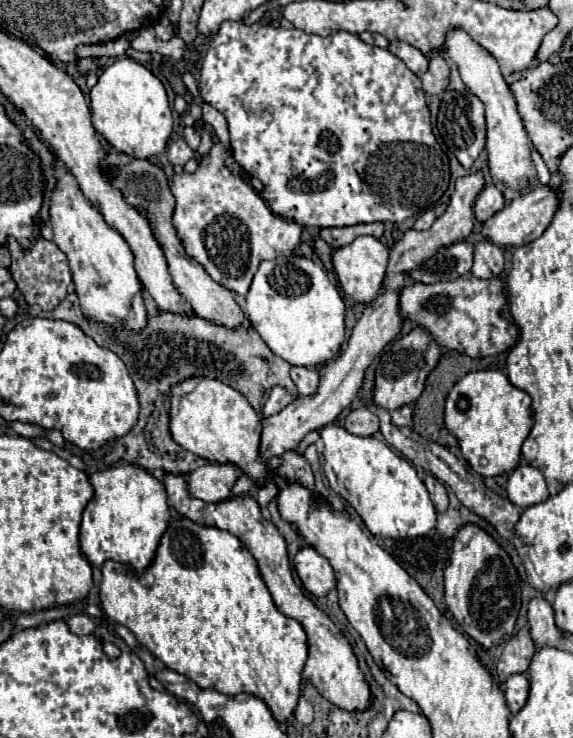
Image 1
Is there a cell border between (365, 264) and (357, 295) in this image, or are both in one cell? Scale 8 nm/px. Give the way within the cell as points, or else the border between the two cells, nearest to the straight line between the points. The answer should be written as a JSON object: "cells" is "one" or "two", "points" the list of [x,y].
{"cells":"one","points":[[364,282]]}

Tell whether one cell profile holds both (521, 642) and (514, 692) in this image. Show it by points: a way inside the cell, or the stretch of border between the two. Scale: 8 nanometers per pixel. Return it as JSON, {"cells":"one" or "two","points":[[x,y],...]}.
{"cells":"two","points":[[501,682],[504,682],[509,676],[511,676],[511,674],[527,674]]}

